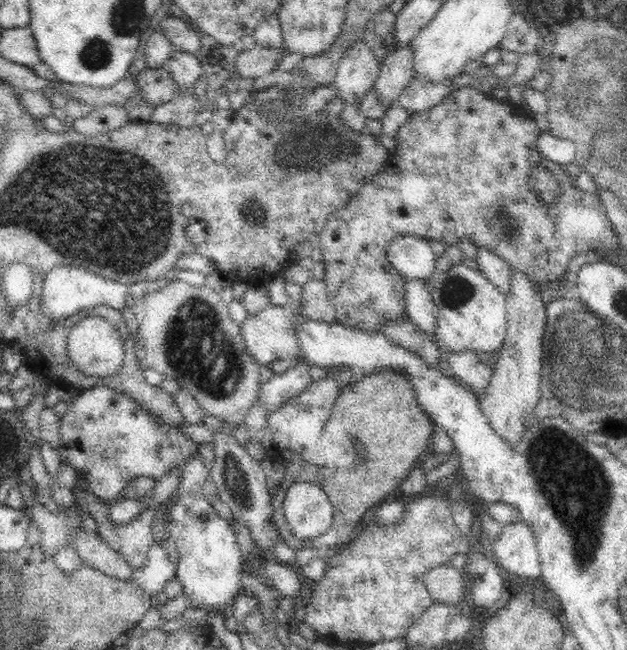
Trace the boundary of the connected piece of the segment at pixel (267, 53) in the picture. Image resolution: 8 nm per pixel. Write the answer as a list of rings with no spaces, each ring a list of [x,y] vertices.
[[[257,44],[254,50],[244,50],[238,56],[236,69],[244,78],[257,79],[277,70],[278,64],[288,53],[284,44],[280,46]]]

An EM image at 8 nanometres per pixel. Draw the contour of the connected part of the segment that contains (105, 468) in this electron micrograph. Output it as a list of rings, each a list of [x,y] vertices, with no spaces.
[[[100,383],[98,386],[90,390],[83,391],[78,393],[75,399],[70,403],[68,412],[66,416],[60,418],[60,458],[70,461],[72,466],[76,467],[77,475],[82,474],[86,475],[86,479],[90,481],[90,485],[93,487],[94,493],[100,496],[101,500],[112,500],[112,498],[118,497],[118,494],[127,486],[127,484],[136,477],[150,477],[156,480],[159,477],[164,476],[166,471],[169,471],[173,466],[178,465],[178,467],[183,467],[183,464],[189,459],[191,452],[195,449],[194,443],[188,441],[182,433],[176,431],[176,426],[162,426],[153,420],[153,418],[147,413],[144,412],[142,406],[137,406],[133,400],[127,398],[123,394],[116,394],[111,388],[108,388],[106,385]]]

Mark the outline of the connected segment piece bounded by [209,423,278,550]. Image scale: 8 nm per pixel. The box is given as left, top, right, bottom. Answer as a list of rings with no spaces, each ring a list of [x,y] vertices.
[[[223,423],[217,430],[211,432],[211,436],[214,456],[209,468],[209,478],[215,482],[219,498],[230,508],[236,520],[250,530],[252,540],[260,543],[264,549],[271,550],[278,534],[277,528],[271,521],[272,500],[268,495],[265,474],[260,461],[250,456],[244,445],[238,441],[230,425]]]

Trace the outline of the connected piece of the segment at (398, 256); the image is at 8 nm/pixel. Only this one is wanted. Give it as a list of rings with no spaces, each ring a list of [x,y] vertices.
[[[416,237],[397,239],[390,248],[389,260],[405,281],[429,281],[436,276],[437,256],[431,244]]]

